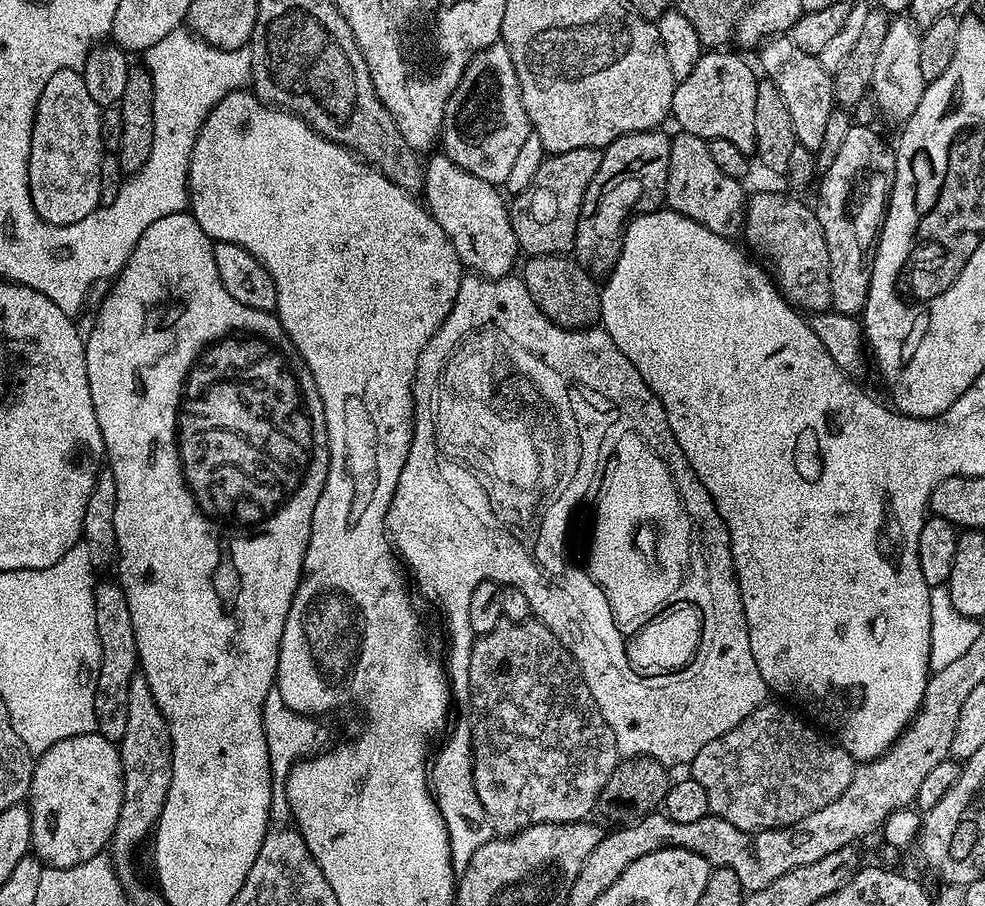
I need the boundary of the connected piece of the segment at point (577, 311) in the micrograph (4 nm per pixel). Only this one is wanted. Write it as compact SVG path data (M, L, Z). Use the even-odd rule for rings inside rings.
M542 254L525 259L522 279L530 298L554 322L563 328L587 328L600 320L600 288L597 277L587 272L568 254Z

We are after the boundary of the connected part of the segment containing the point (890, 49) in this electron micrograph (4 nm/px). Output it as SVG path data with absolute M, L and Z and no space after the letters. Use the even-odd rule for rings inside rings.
M896 18L891 21L886 30L886 38L878 53L874 66L874 78L870 89L871 99L876 99L876 104L892 120L903 122L918 110L918 102L922 102L925 90L922 69L919 68L918 46L920 45L920 32L911 19Z

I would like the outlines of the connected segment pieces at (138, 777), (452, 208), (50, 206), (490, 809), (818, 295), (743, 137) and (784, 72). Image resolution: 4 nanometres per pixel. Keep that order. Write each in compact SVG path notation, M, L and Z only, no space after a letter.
M143 674L133 676L130 682L130 714L126 718L126 734L119 740L118 747L124 771L124 801L116 834L110 845L110 859L117 876L127 882L136 876L132 869L132 855L144 839L147 841L153 835L172 777L170 730L166 718L158 710L158 702L154 702L154 694L150 694L150 686Z
M437 154L426 160L422 196L465 269L475 270L489 280L499 280L513 271L516 256L521 255L520 244L514 234L509 205L497 185L474 178L449 156Z
M77 69L58 70L38 98L30 138L28 185L34 210L48 224L82 222L99 204L99 164L105 154L100 137L101 107L90 98Z
M529 618L523 624L502 622L490 634L475 637L470 644L470 678L468 679L468 694L472 704L472 773L474 774L474 790L478 794L478 802L482 802L484 812L492 823L493 829L500 836L513 836L516 832L526 830L539 824L572 824L576 820L591 817L593 808L597 807L602 790L618 763L618 753L614 734L602 718L600 708L594 702L592 689L586 686L580 665L569 654L566 646L553 632L535 618Z
M756 192L753 196L751 193L747 197L744 209L742 236L743 239L748 239L747 247L753 253L761 252L772 263L771 271L774 273L774 279L790 304L808 314L819 314L832 308L830 254L826 250L826 238L822 234L822 226L816 216L815 207L808 205L807 208L802 201L795 200L792 196L783 196L780 192Z
M728 50L705 51L698 62L694 62L694 70L678 81L670 116L680 123L679 131L707 141L725 140L738 146L738 150L752 154L756 150L754 102L758 99L758 72L742 57L724 51Z
M788 34L773 35L764 41L759 52L759 67L762 72L764 67L763 75L778 86L786 102L786 110L790 110L790 122L794 126L796 143L817 152L826 138L826 126L834 107L832 76L821 66L817 57L806 54L806 50L798 50Z

